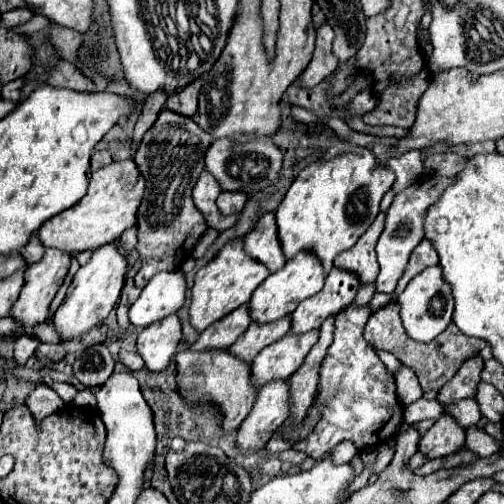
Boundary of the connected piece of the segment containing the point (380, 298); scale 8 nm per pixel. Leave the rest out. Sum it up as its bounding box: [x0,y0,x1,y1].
[370,292,396,312]

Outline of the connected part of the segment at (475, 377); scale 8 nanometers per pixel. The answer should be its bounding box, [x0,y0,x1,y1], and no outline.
[438,356,484,404]

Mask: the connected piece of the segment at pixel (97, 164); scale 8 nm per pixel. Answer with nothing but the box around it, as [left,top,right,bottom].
[92,150,112,172]

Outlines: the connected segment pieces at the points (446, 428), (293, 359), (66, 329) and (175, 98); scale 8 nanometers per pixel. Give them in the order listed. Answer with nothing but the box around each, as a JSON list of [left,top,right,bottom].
[[418,414,466,460],[252,330,318,388],[52,244,128,340],[164,80,202,118]]

